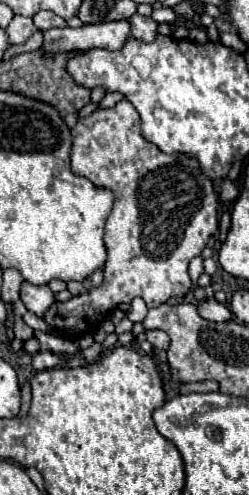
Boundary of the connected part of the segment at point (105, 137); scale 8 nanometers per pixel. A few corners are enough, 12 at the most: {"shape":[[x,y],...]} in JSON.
{"shape":[[123,99],[73,129],[71,169],[115,193],[105,281],[45,321],[193,289],[217,231],[197,159],[147,143]]}

